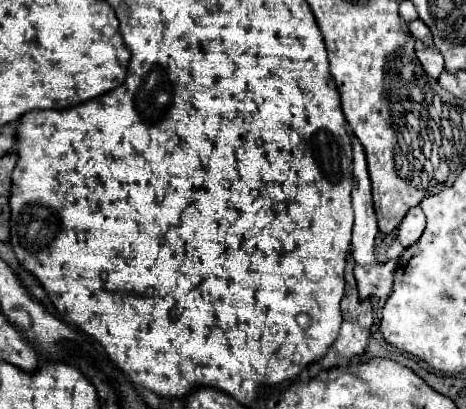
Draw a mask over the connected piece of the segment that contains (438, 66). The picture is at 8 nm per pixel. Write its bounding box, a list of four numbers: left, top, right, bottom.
[416,42,444,78]

